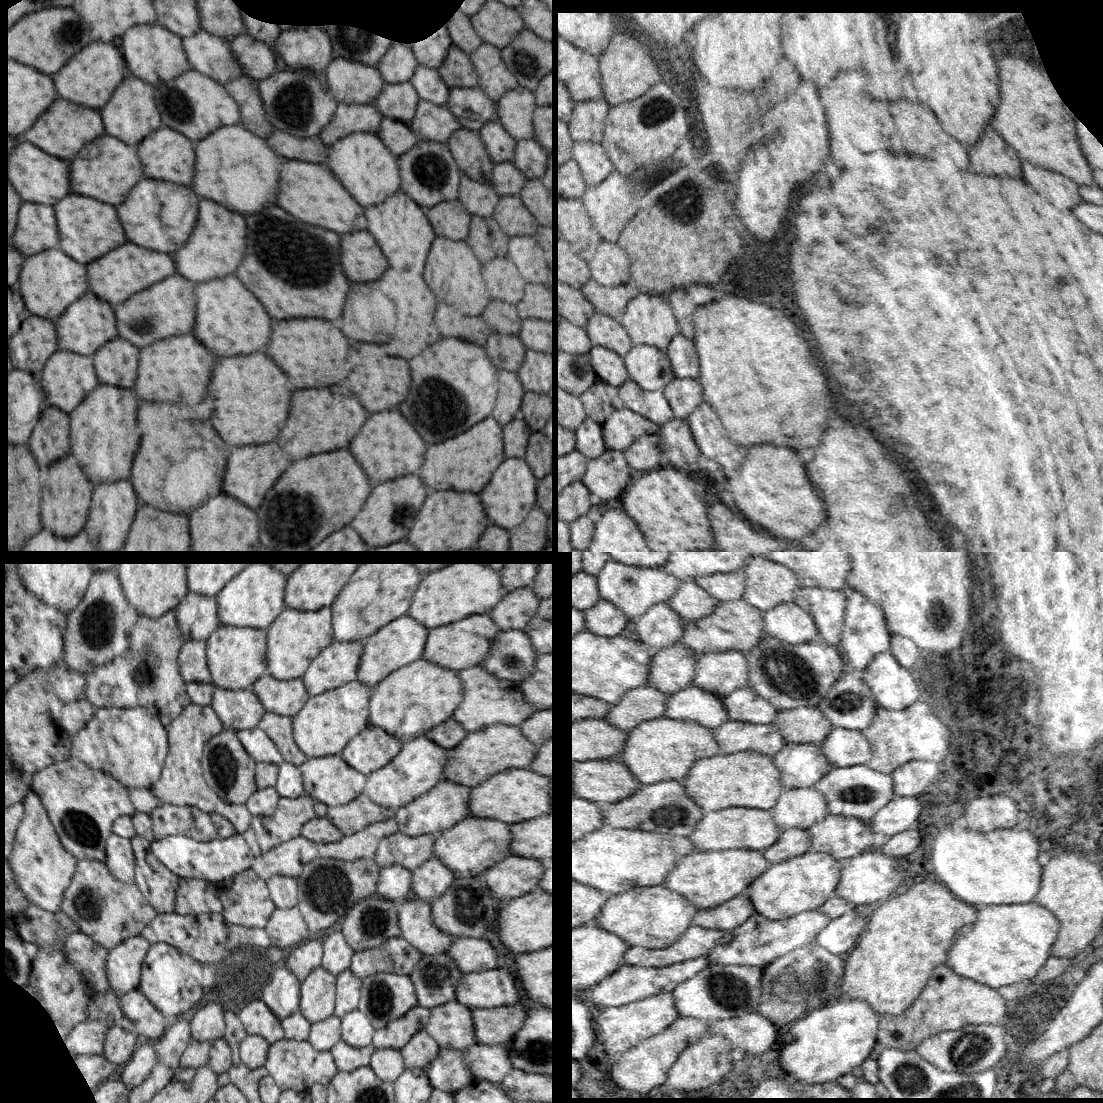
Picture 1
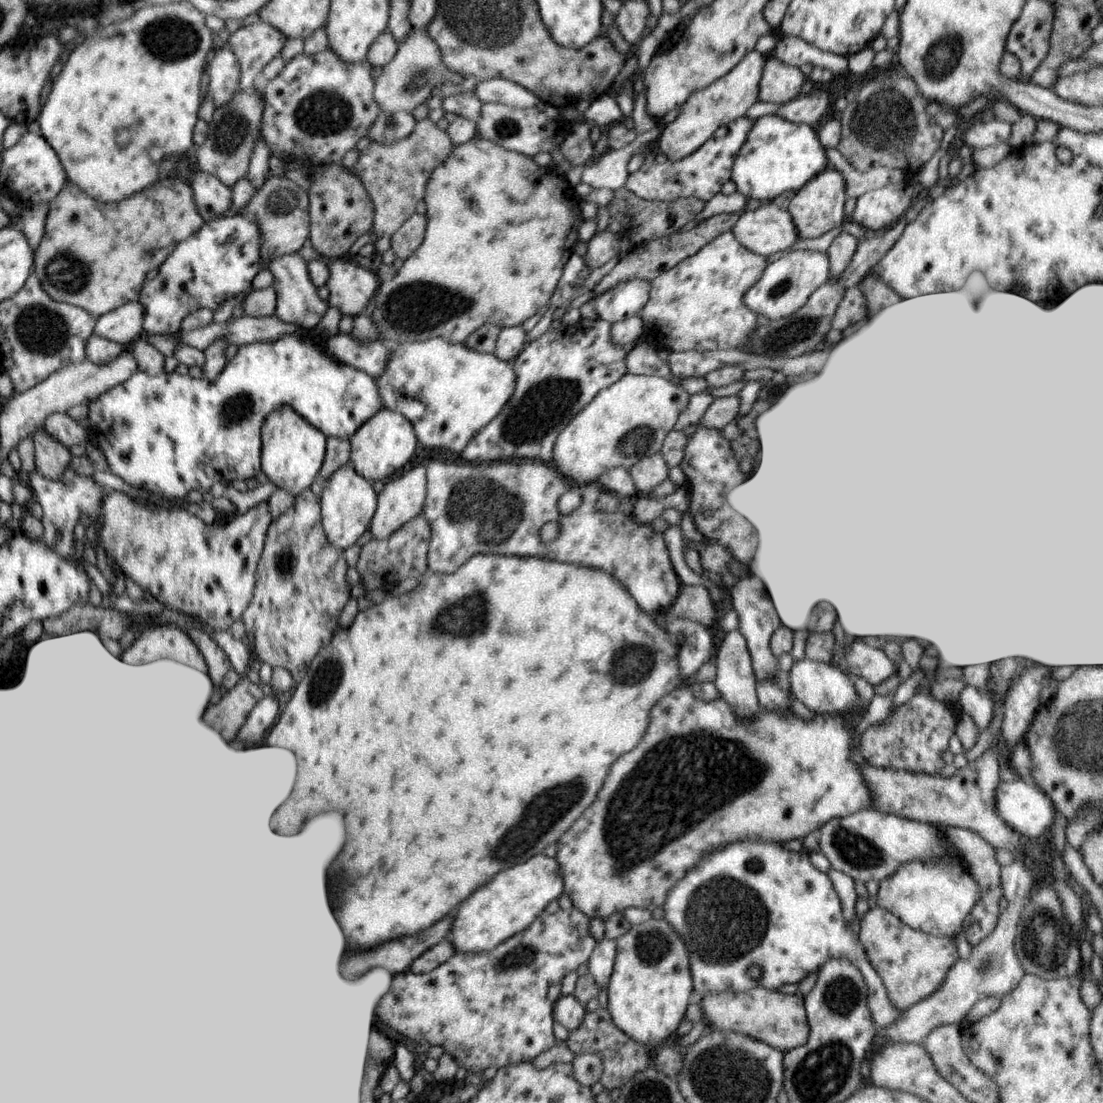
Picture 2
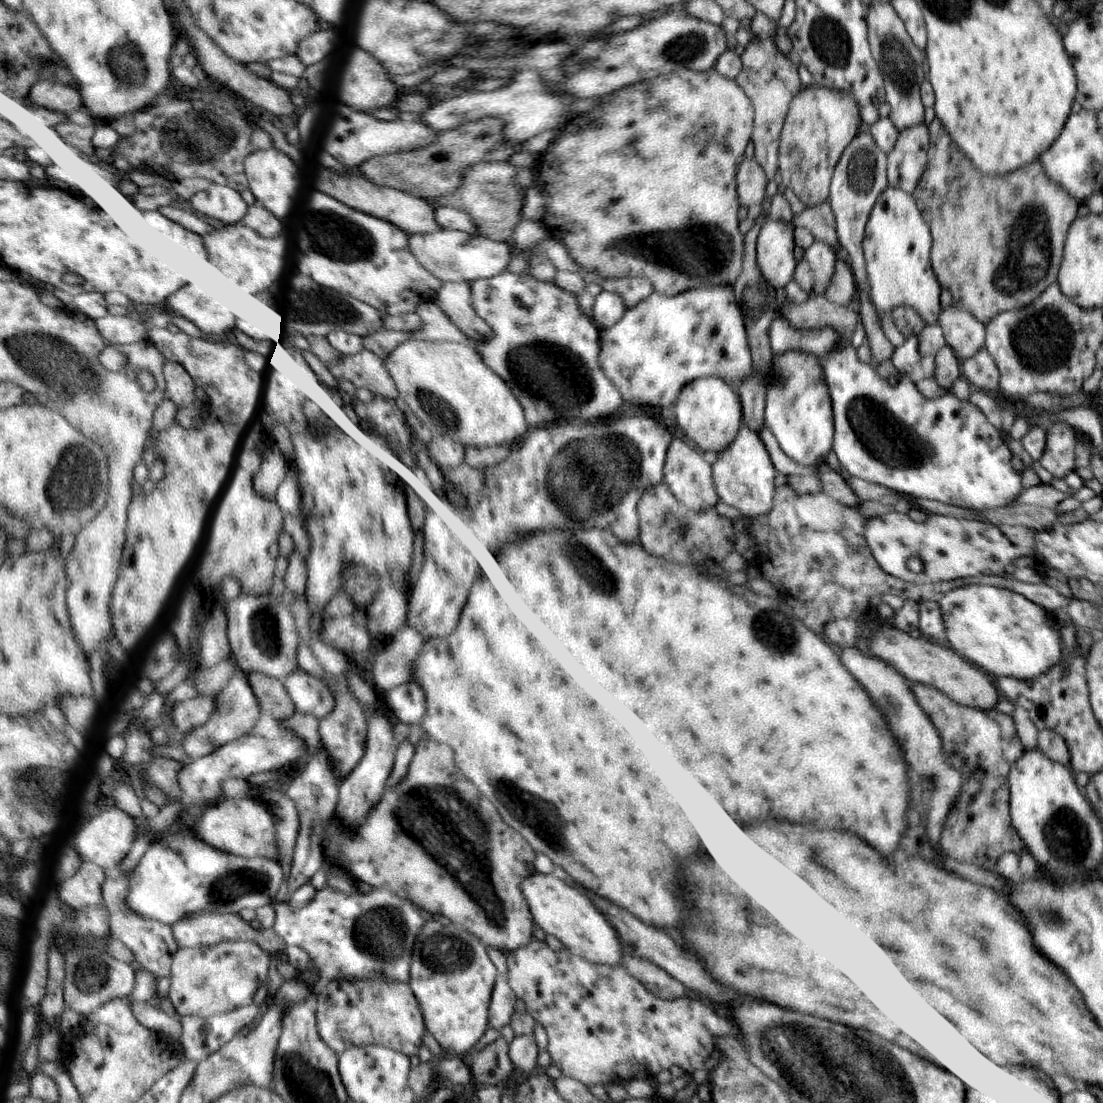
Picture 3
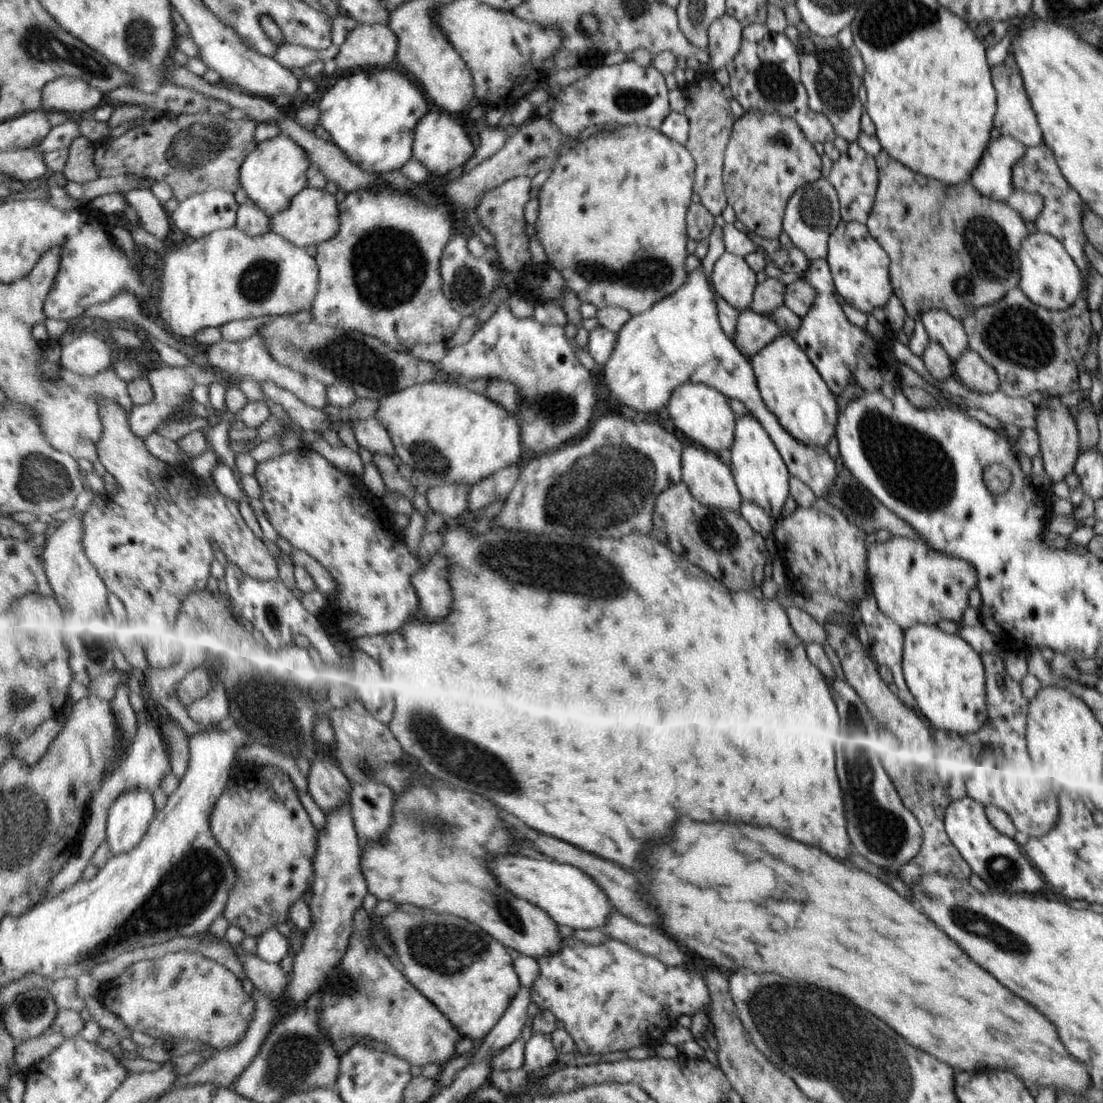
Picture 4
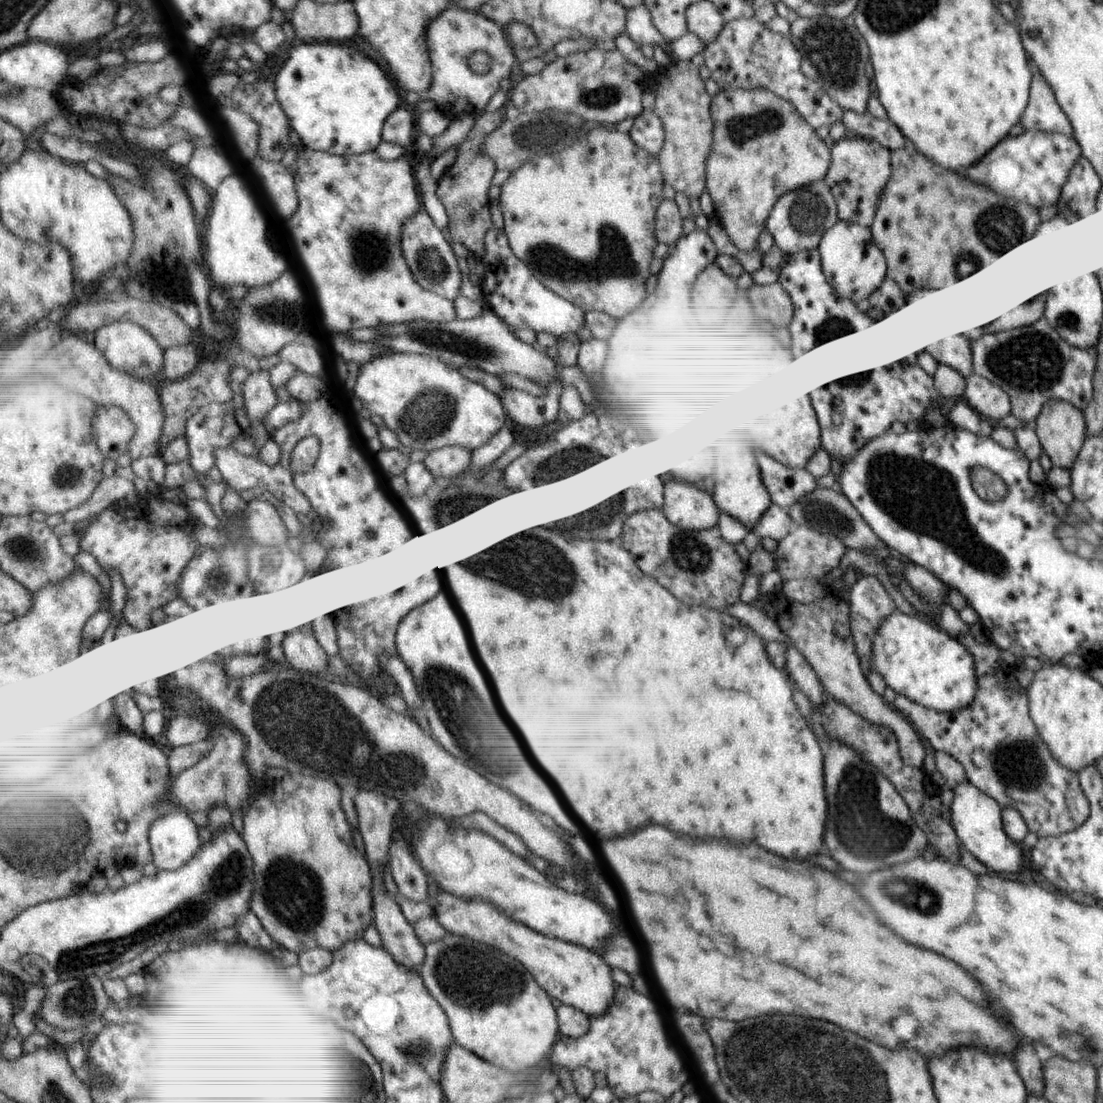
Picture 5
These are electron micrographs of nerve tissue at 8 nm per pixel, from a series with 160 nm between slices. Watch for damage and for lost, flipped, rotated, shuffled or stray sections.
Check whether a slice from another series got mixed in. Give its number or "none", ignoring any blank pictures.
1

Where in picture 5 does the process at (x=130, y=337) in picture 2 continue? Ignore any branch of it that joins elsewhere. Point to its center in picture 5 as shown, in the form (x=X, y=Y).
(x=948, y=348)

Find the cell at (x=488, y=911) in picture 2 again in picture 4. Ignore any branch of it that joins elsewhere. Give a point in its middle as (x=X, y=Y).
(x=558, y=889)

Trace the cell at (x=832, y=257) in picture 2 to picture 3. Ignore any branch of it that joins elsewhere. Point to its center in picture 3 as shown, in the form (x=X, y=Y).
(x=259, y=219)

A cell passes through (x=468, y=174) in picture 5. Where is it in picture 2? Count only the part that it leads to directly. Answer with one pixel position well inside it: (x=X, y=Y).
(x=604, y=248)

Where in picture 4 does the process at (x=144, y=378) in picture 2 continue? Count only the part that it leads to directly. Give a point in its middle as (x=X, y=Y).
(x=931, y=470)

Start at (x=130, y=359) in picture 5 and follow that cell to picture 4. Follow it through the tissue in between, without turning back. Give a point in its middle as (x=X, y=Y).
(x=85, y=357)

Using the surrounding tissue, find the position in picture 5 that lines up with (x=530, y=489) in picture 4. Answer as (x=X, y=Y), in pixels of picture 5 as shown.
(x=513, y=469)

